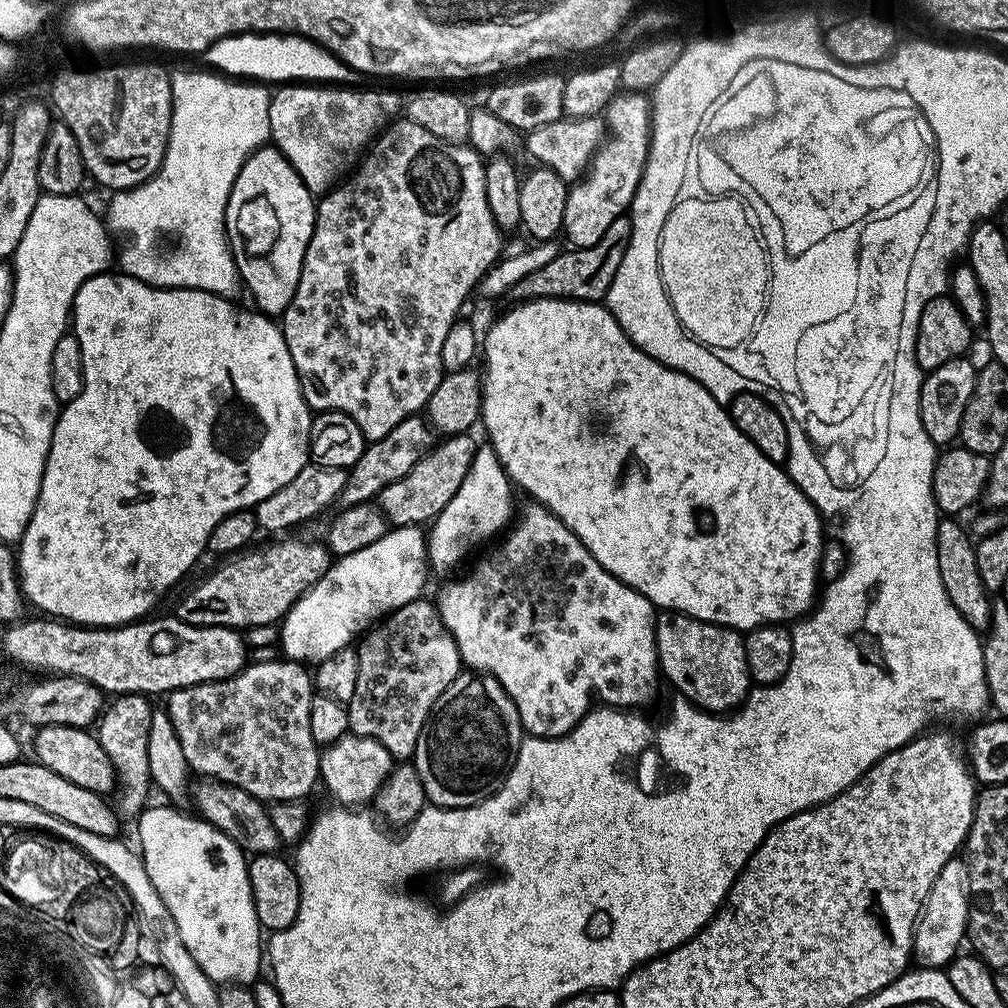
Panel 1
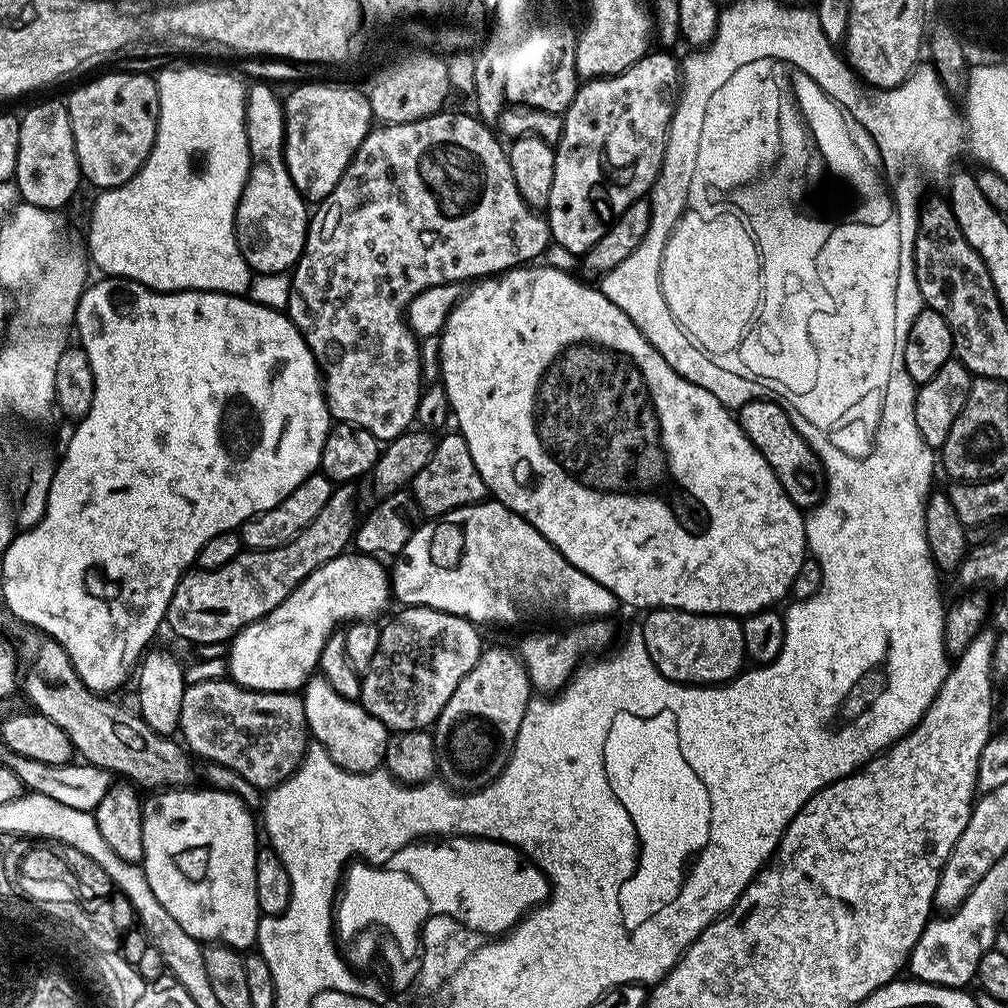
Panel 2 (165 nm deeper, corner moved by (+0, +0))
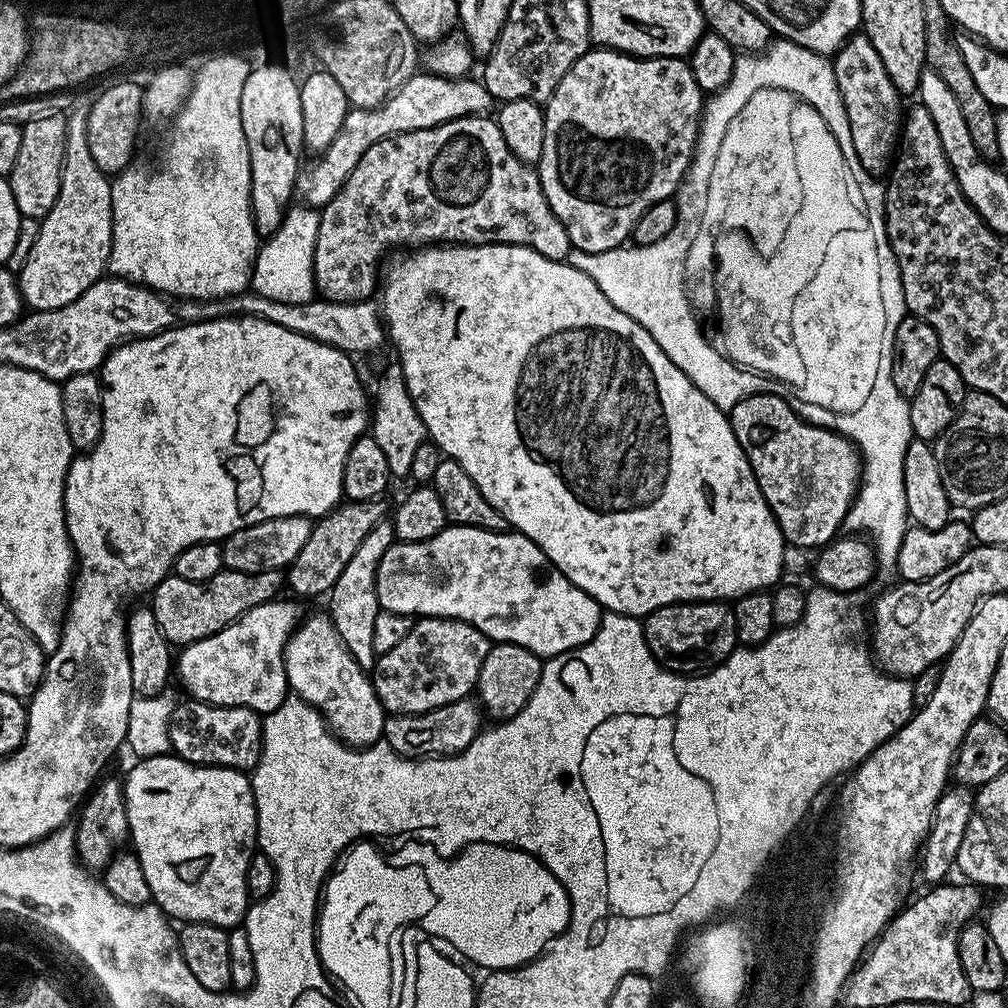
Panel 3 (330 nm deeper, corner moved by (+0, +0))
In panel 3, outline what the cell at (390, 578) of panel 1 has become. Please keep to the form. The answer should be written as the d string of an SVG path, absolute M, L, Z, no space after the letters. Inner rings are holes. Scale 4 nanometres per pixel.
M277 598L254 606L218 634L187 645L178 656L178 680L194 700L218 706L242 706L261 714L272 712L289 695L284 647L302 613L295 599Z

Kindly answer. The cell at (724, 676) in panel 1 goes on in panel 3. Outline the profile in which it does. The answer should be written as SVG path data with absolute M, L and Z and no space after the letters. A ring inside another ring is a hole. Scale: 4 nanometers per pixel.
M694 600L687 604L667 604L643 617L646 646L650 646L650 654L663 668L681 674L703 674L723 664L730 653L736 651L738 641L734 630L734 614L727 603L719 600Z

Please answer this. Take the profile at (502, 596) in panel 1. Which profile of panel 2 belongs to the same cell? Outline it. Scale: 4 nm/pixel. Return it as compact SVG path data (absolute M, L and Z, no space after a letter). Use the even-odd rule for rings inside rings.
M593 618L573 623L565 632L536 632L533 636L526 637L518 647L518 655L528 672L528 680L533 689L540 694L555 694L565 688L568 681L575 677L582 661L596 654L591 652L596 652L611 642L612 622L608 618Z

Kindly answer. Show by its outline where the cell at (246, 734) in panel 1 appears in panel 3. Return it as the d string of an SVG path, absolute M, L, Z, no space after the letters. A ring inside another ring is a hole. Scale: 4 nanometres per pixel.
M191 698L177 703L170 718L172 752L192 764L207 764L214 768L251 770L260 760L262 739L261 713L242 706L218 706Z

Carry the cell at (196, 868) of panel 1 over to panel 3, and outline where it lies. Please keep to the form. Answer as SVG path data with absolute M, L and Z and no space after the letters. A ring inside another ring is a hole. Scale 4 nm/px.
M175 754L146 756L135 763L128 777L122 780L124 801L130 844L142 862L153 901L161 912L169 917L177 916L180 922L206 922L229 930L237 927L250 907L246 870L258 844L251 779L238 768L192 764Z

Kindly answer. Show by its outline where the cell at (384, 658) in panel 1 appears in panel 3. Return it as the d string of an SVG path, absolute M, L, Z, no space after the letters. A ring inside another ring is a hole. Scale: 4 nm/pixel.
M417 619L406 634L406 638L402 638L402 642L398 642L398 646L394 646L394 650L376 657L376 666L370 673L372 685L382 702L385 713L414 714L434 710L438 706L446 706L450 702L465 699L476 687L482 670L482 662L486 658L489 647L488 637L474 626L470 626L465 620Z

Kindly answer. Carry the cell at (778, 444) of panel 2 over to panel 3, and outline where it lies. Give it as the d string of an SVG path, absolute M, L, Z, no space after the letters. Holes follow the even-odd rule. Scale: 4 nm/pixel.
M768 392L746 394L730 410L730 419L734 438L738 438L738 446L742 446L754 470L754 478L776 516L785 541L791 547L793 544L796 548L813 550L832 543L841 531L846 514L856 498L856 489L860 486L862 457L852 441L828 428L808 423L781 396L772 396Z

